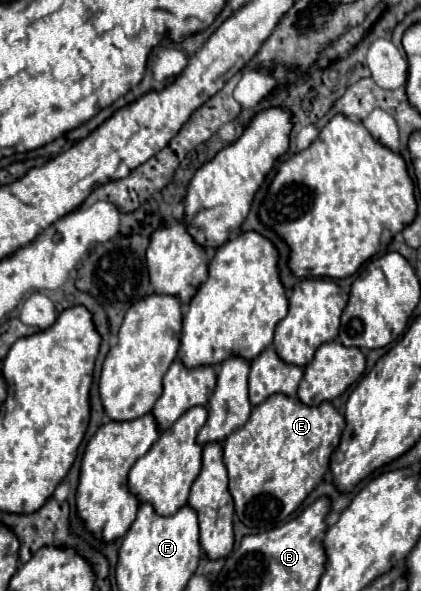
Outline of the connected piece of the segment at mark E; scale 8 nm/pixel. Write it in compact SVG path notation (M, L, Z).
M272 394L254 406L248 422L224 440L224 464L230 478L228 490L240 522L258 530L284 524L322 482L342 428L344 416L330 402L306 406L298 398Z

